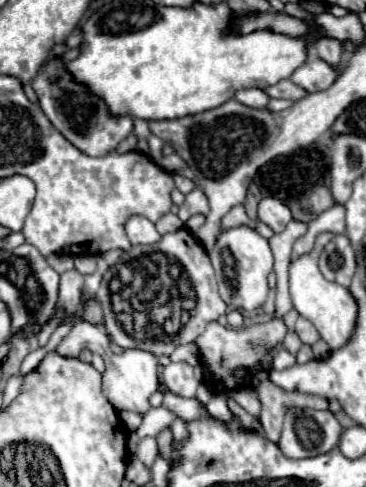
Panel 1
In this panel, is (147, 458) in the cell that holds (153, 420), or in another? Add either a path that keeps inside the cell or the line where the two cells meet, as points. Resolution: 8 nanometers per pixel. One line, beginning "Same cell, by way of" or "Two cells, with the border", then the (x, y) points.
Two cells, with the border (134, 457), (137, 446), (139, 445), (139, 442), (143, 440), (143, 438), (149, 436), (156, 437)

